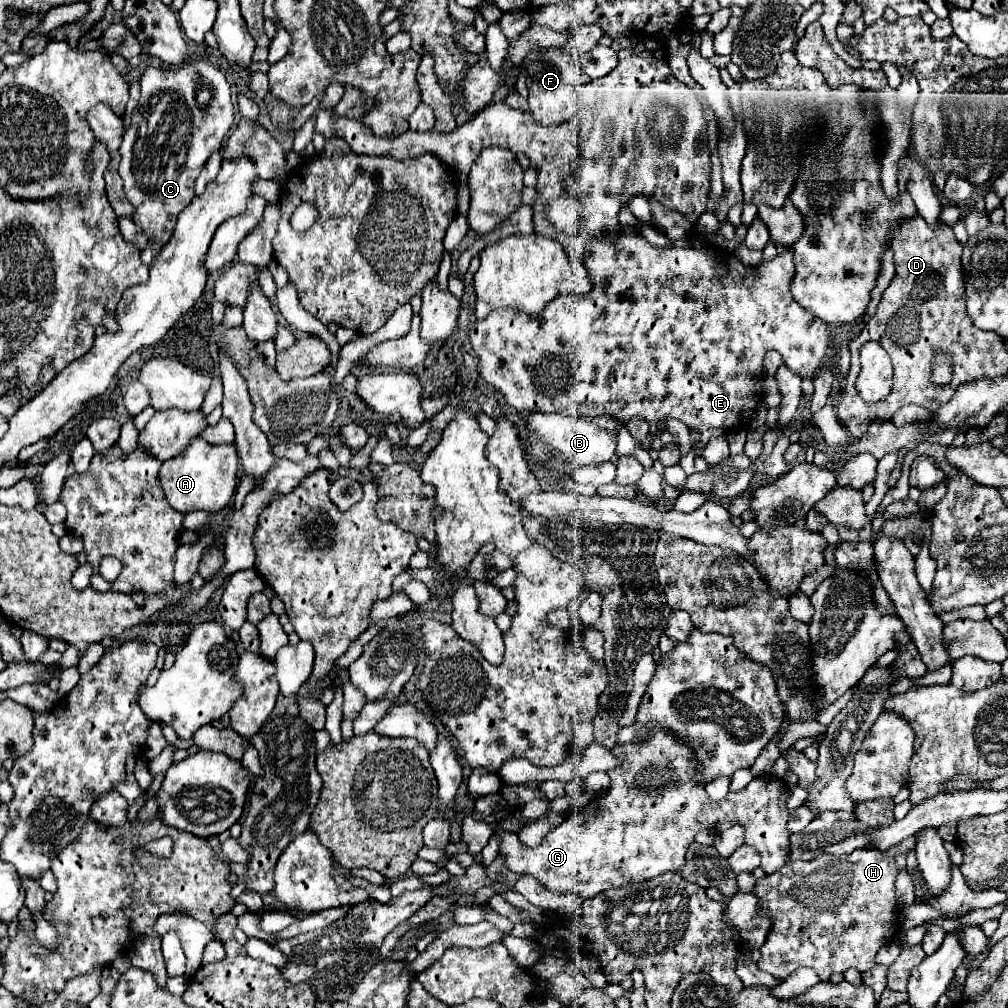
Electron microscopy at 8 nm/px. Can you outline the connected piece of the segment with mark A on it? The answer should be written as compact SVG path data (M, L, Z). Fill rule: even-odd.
M197 438L177 458L163 462L159 480L169 504L175 510L185 514L193 510L207 510L215 514L231 504L231 498L237 488L237 470L239 470L237 464L239 464L239 456L235 444L213 446L203 438Z

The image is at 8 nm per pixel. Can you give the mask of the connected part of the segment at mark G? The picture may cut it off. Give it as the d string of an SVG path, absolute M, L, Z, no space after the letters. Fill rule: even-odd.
M661 728L653 730L649 740L629 742L613 748L613 754L619 756L623 764L609 770L609 778L611 778L609 790L593 798L581 812L565 818L565 822L555 830L551 830L539 846L529 848L517 838L517 834L513 832L503 834L501 852L507 854L509 870L517 874L535 876L553 894L573 892L583 898L593 898L599 892L609 888L651 880L667 870L675 872L685 860L685 848L693 842L699 830L709 828L713 832L723 832L733 826L745 828L745 844L759 852L761 870L765 874L773 874L789 862L789 830L787 830L789 788L781 778L773 774L753 778L745 790L737 794L727 794L721 802L713 802L707 796L705 788L695 786L695 782L689 776L689 770L695 766L695 758L689 746L661 732Z

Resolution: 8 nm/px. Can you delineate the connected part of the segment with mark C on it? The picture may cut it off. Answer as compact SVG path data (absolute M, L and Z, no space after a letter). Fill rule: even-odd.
M203 60L177 68L149 66L139 84L141 98L119 148L119 174L125 194L135 206L131 218L137 228L151 240L167 244L179 212L193 200L195 178L209 156L221 148L225 134L233 126L233 102L227 78Z

